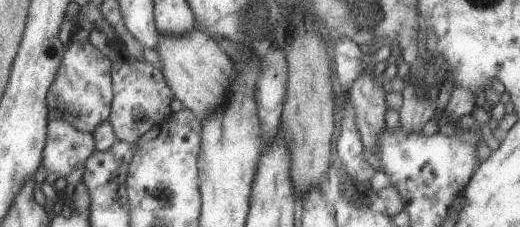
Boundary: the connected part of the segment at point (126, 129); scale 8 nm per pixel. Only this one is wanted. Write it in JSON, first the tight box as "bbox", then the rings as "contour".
{"bbox":[88,27,174,142],"contour":[[[94,27],[88,33],[88,40],[111,63],[110,80],[112,83],[111,111],[108,121],[117,140],[135,142],[153,127],[158,126],[170,113],[169,103],[174,99],[171,91],[163,81],[160,68],[155,68],[143,59],[135,59],[127,53],[127,47],[116,39],[108,41],[105,34]]]}

